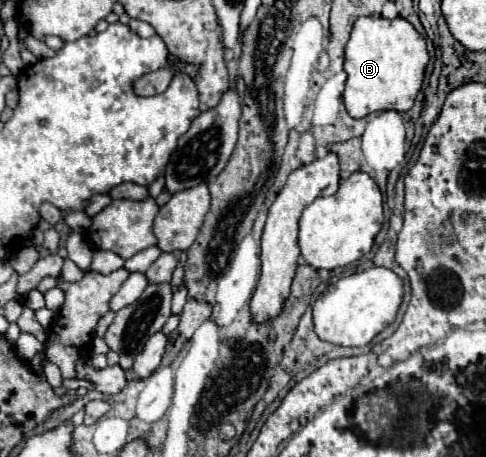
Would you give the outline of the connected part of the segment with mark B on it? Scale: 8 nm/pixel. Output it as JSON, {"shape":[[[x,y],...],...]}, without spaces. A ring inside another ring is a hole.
{"shape":[[[361,16],[353,24],[351,38],[345,46],[345,72],[347,72],[347,82],[345,82],[345,108],[353,118],[363,118],[371,112],[377,110],[397,110],[397,112],[407,112],[413,102],[417,92],[421,90],[423,84],[423,72],[429,62],[425,38],[413,28],[413,24],[401,16],[387,20],[381,16]]]}

